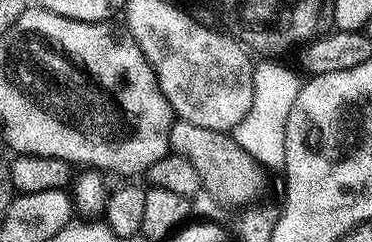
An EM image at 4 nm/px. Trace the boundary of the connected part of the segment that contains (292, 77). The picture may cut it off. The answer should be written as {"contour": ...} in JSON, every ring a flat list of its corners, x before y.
{"contour":[[266,58,263,64,254,64,252,74,252,106,248,114,235,128,232,135,235,142,245,150,255,163,263,169,278,168,285,169,284,162,284,134,288,126,288,114,292,114,292,102,296,102,296,94,300,94,304,80,297,71,285,68,277,64,277,59]]}

